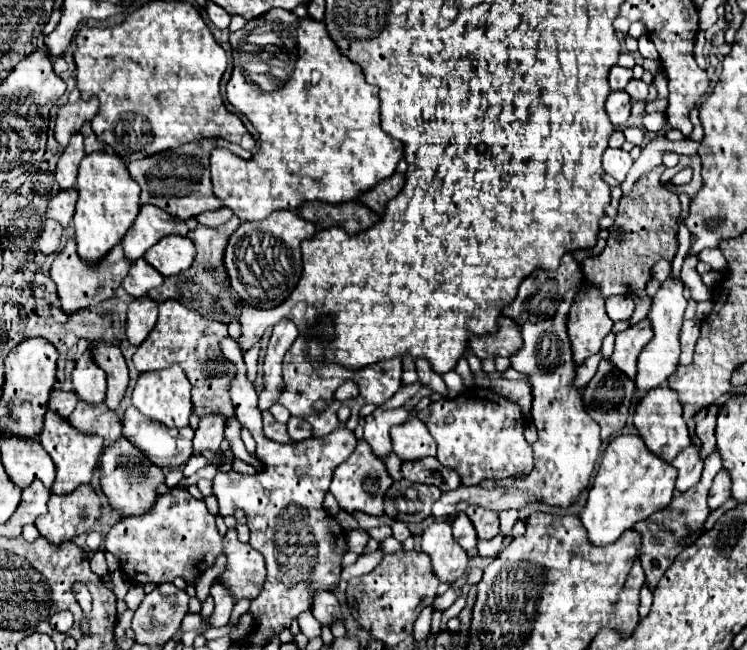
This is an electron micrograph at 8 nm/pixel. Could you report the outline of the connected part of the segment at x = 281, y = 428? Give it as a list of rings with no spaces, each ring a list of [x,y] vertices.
[[[264,412],[264,434],[276,442],[282,442],[282,444],[290,444],[294,442],[288,432],[286,432],[286,424],[280,424],[270,412]]]

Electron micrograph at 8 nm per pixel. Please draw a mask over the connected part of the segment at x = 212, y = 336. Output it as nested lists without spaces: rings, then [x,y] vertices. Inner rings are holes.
[[[168,300],[160,304],[160,316],[150,332],[150,336],[138,346],[134,354],[134,366],[138,372],[152,372],[152,370],[164,370],[172,364],[180,364],[186,372],[186,378],[222,378],[224,382],[230,382],[234,378],[232,364],[224,360],[220,350],[220,340],[228,336],[228,326],[220,322],[208,322],[200,314],[188,310],[176,300]]]

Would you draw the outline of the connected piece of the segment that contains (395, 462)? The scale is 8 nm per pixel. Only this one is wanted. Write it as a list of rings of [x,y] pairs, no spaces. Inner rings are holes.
[[[390,454],[388,458],[384,458],[384,462],[386,462],[386,468],[388,468],[390,476],[392,476],[394,480],[402,480],[402,472],[400,472],[402,462],[400,462],[400,458],[396,458],[396,454]]]

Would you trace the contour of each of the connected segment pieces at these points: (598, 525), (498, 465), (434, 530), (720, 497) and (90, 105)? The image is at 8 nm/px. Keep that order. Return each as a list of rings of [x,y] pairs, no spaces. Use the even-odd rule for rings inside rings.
[[[620,434],[604,450],[600,468],[594,476],[588,502],[580,516],[588,540],[594,546],[614,544],[626,530],[634,528],[636,522],[650,518],[654,512],[664,510],[672,500],[676,484],[676,470],[672,464],[648,454],[640,436]]]
[[[470,388],[454,400],[438,400],[430,406],[430,434],[438,444],[442,466],[456,470],[462,484],[474,486],[482,480],[498,480],[528,474],[534,468],[532,448],[524,438],[524,416],[520,408],[494,390]]]
[[[438,520],[422,532],[422,552],[432,560],[432,572],[440,582],[454,584],[468,568],[466,550],[452,540],[450,524]]]
[[[720,470],[720,472],[716,474],[716,478],[714,478],[714,484],[712,484],[710,494],[708,494],[708,508],[710,508],[710,510],[720,508],[720,506],[728,500],[728,486],[730,486],[728,476],[724,476],[722,470]]]
[[[94,98],[90,100],[78,100],[76,104],[66,104],[60,108],[54,128],[54,138],[60,146],[68,146],[72,134],[80,132],[84,122],[90,122],[98,114],[98,102]]]

